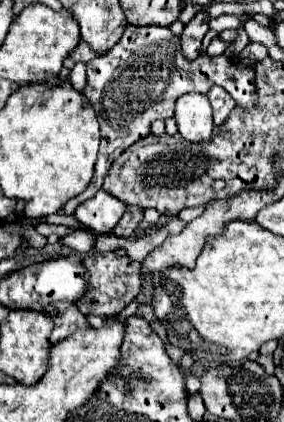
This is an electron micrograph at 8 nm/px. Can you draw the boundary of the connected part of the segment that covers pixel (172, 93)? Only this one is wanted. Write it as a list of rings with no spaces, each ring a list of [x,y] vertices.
[[[128,24],[120,42],[110,50],[110,54],[96,56],[86,64],[86,88],[82,96],[96,110],[102,142],[96,162],[96,172],[90,186],[74,200],[66,204],[64,214],[74,214],[78,204],[92,198],[102,186],[102,178],[108,174],[108,168],[116,156],[120,156],[128,146],[146,138],[150,134],[150,124],[158,118],[166,120],[174,116],[174,104],[182,94],[198,92],[206,94],[210,86],[222,86],[240,108],[248,110],[256,104],[256,86],[254,86],[254,68],[240,66],[228,56],[206,56],[200,54],[196,60],[186,60],[180,48],[180,36],[172,34],[170,28],[162,26],[134,26]]]

